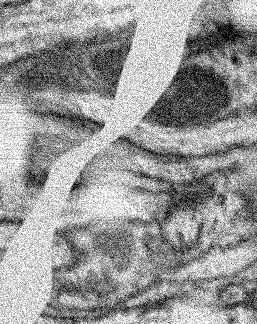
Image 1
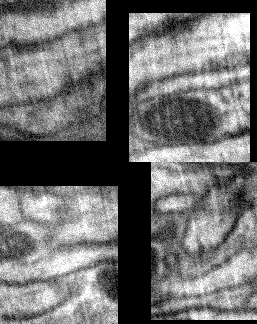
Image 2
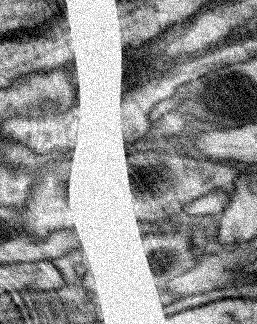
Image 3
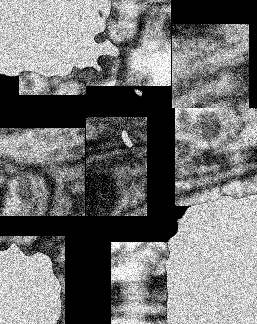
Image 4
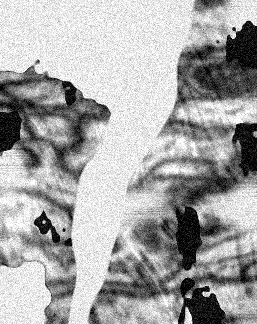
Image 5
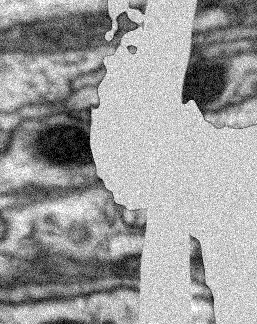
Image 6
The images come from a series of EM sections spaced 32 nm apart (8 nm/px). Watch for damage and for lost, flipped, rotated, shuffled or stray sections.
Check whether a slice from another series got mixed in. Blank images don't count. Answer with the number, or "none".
none

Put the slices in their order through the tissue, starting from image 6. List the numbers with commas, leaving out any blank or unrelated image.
6, 4, 3, 2, 5, 1

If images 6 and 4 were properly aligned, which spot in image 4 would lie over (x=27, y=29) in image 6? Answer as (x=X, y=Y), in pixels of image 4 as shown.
(x=235, y=74)

